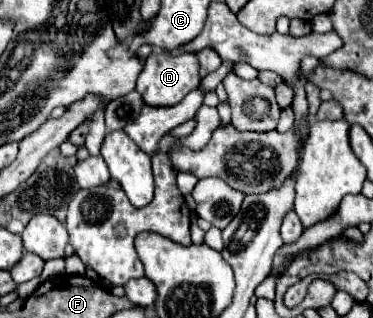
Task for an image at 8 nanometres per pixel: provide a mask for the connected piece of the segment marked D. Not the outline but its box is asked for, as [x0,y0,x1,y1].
[136,51,200,107]

